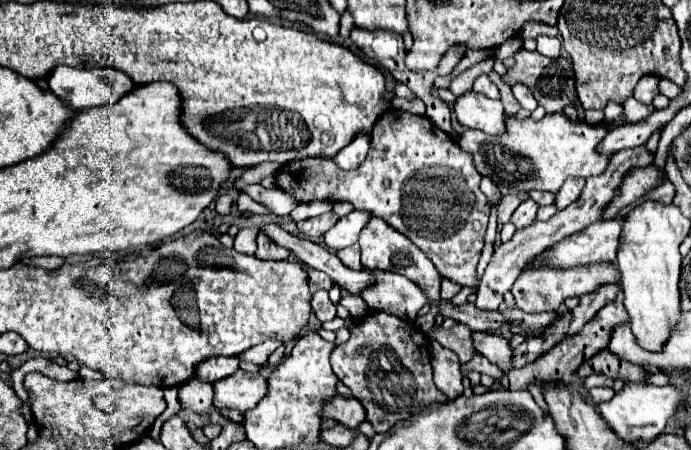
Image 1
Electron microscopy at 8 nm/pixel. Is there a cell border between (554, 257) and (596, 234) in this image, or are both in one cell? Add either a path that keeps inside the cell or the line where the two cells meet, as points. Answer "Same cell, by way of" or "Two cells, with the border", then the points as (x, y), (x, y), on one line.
Same cell, by way of (590, 246)

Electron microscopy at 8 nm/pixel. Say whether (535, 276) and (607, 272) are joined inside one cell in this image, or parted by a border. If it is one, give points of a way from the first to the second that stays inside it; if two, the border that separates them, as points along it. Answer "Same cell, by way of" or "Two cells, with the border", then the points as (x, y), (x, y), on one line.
Same cell, by way of (549, 278)

